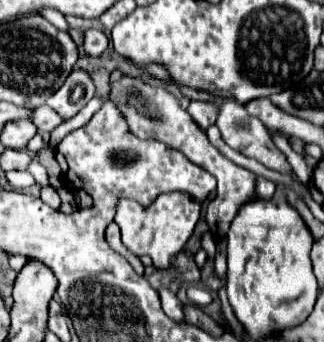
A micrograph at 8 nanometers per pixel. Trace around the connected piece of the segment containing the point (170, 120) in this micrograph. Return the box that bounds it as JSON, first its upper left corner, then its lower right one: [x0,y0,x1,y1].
[108,76,256,238]

